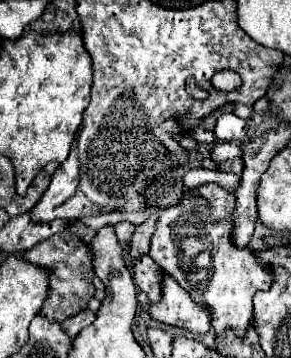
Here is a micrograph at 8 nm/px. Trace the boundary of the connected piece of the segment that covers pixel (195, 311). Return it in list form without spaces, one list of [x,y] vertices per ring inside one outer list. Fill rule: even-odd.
[[[164,275],[162,301],[148,307],[148,313],[154,321],[186,329],[192,335],[206,335],[210,331],[210,315],[206,315],[206,307],[198,307],[198,303],[194,303],[170,275]]]

